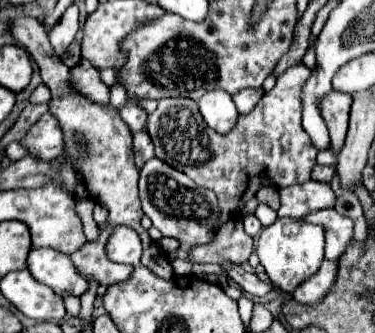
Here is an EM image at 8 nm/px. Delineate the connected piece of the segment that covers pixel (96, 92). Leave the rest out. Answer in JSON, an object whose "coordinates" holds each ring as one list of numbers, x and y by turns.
{"coordinates":[[85,59,79,61,79,65,73,67,73,85,79,89,81,95,93,97,95,103,107,103,109,101,109,87,99,79,99,71,91,65,85,63]]}

